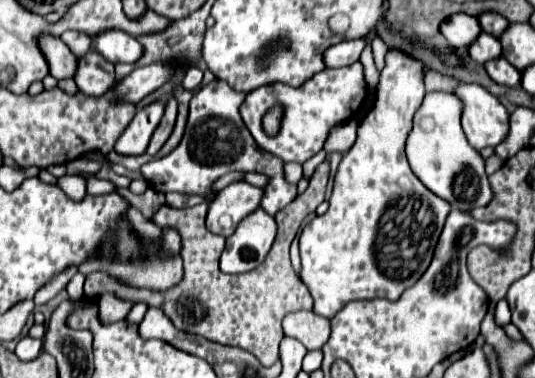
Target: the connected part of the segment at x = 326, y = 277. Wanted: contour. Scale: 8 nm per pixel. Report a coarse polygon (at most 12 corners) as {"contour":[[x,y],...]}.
{"contour":[[388,51],[376,103],[300,235],[316,315],[396,301],[450,203],[408,167],[422,63]]}

